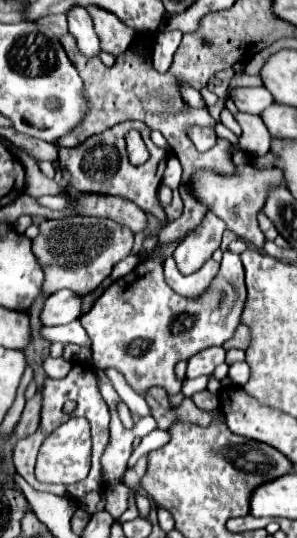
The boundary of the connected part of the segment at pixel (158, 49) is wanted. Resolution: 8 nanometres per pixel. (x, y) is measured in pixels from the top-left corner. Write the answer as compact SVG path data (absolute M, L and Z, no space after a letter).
M166 31L166 33L156 33L154 35L154 57L152 65L156 71L166 73L172 65L172 55L176 53L180 45L180 31Z

